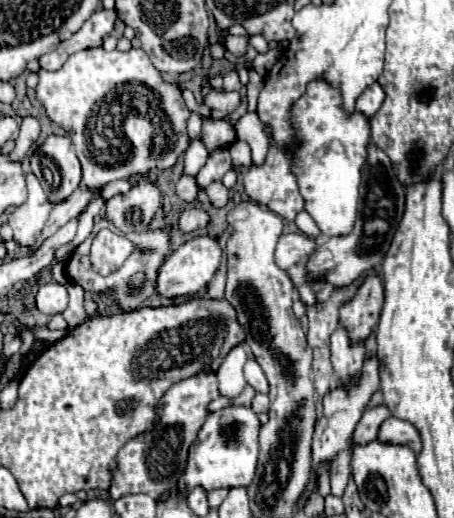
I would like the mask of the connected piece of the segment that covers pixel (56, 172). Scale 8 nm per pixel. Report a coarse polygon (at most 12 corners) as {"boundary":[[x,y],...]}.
{"boundary":[[50,136],[30,162],[52,204],[80,186],[66,136]]}

